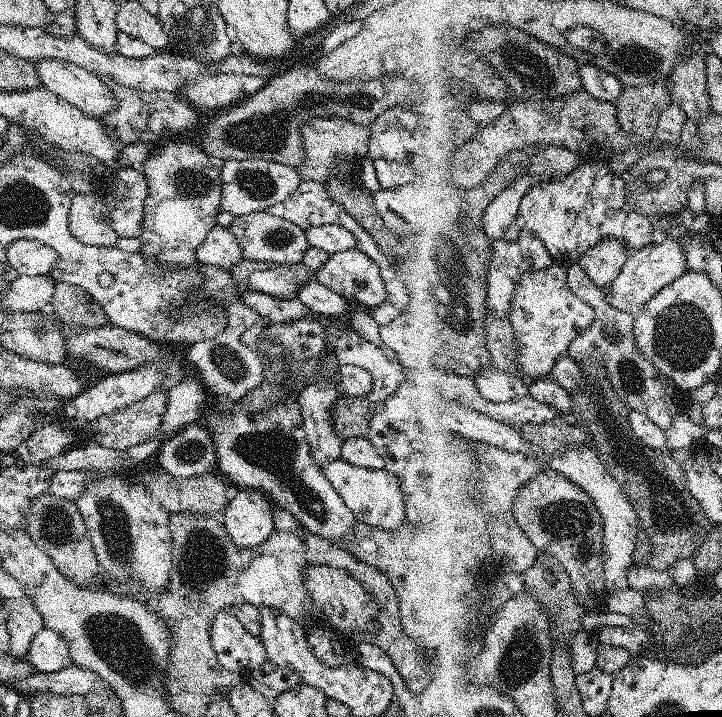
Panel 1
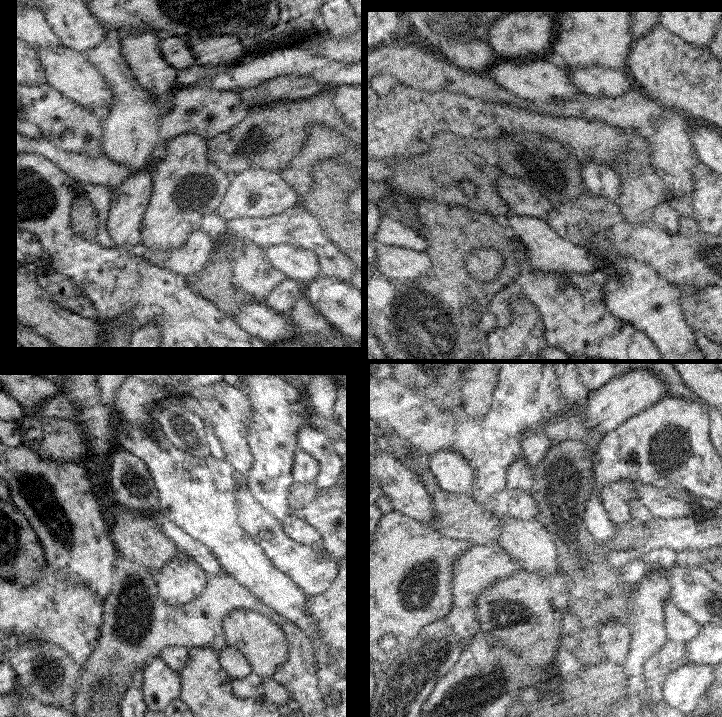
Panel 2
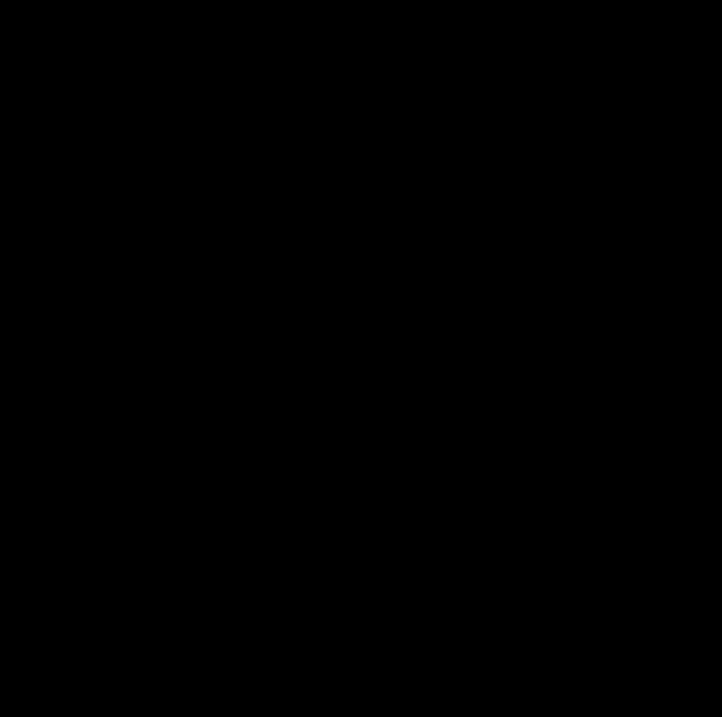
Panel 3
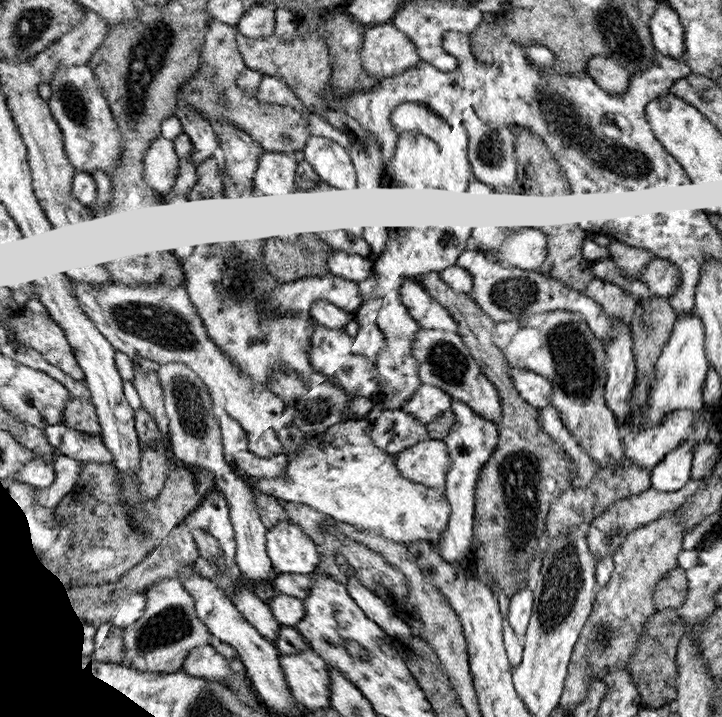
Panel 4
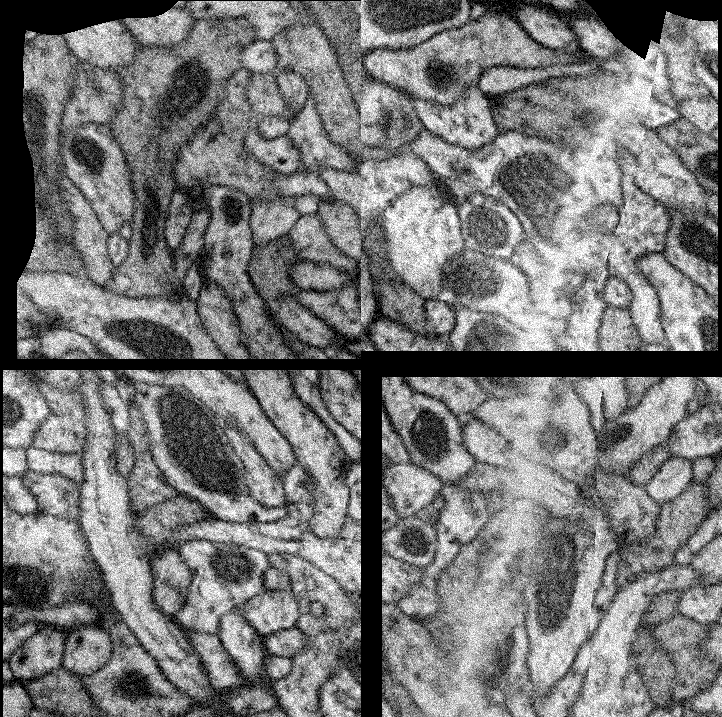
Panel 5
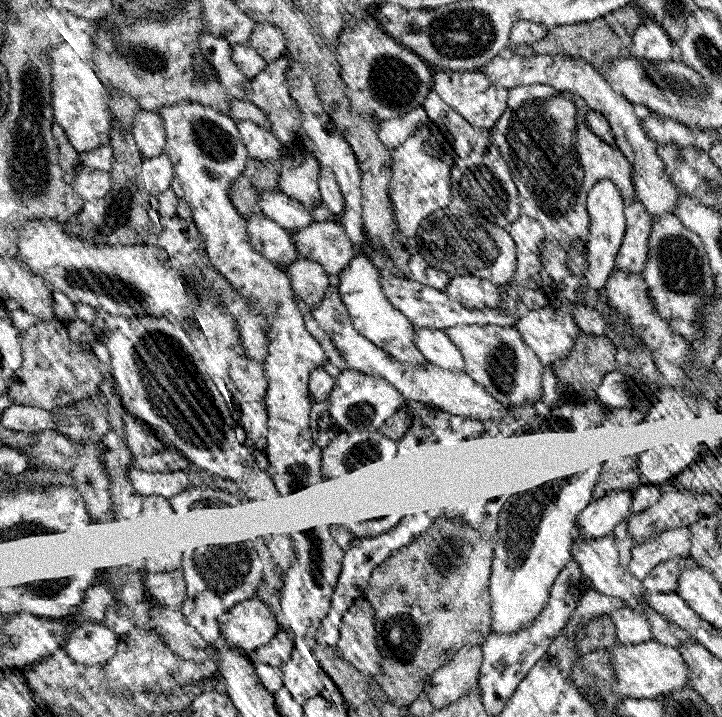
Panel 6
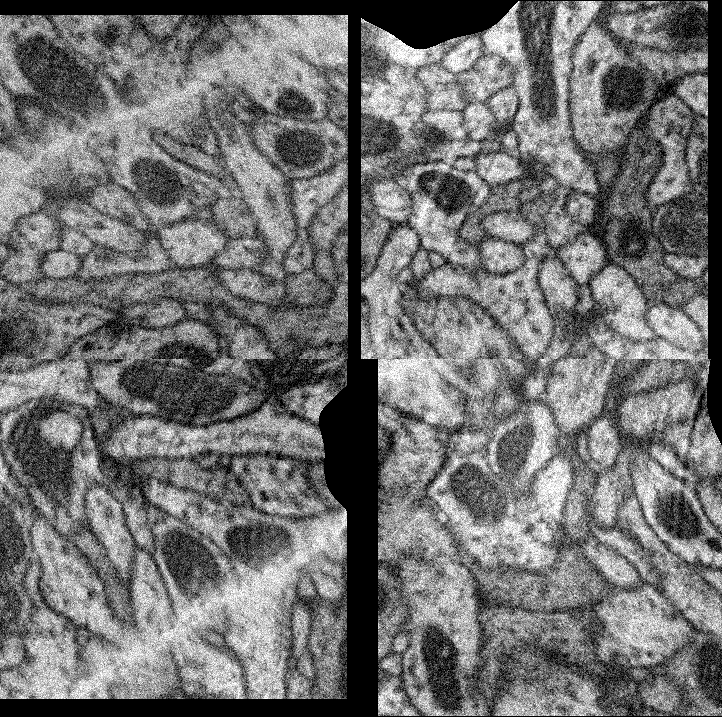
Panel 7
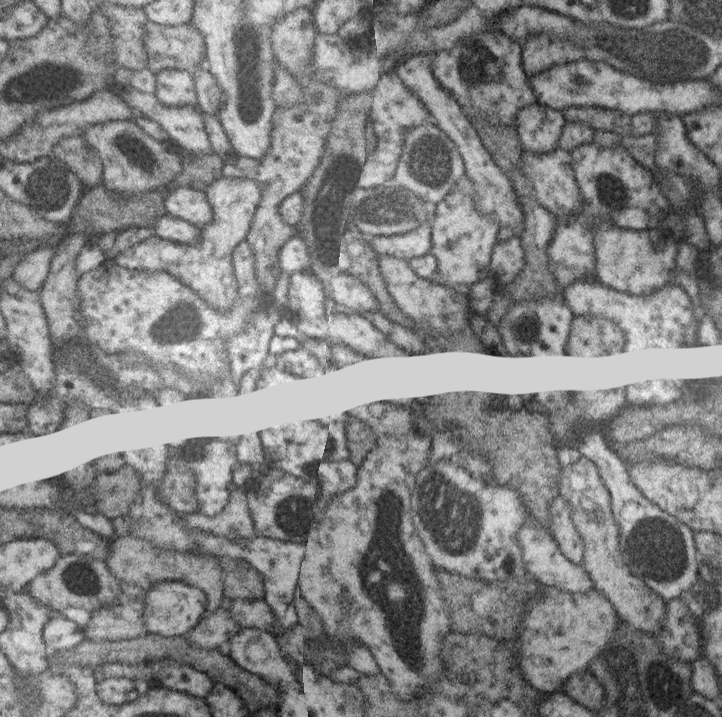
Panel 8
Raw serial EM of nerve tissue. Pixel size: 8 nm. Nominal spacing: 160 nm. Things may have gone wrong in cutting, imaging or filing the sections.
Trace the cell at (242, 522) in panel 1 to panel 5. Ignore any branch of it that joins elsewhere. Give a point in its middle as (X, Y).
(274, 611)

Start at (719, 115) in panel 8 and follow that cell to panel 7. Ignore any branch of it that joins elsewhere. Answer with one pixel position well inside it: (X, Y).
(276, 485)

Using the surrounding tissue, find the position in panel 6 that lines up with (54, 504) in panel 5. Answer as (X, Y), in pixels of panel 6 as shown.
(37, 464)

